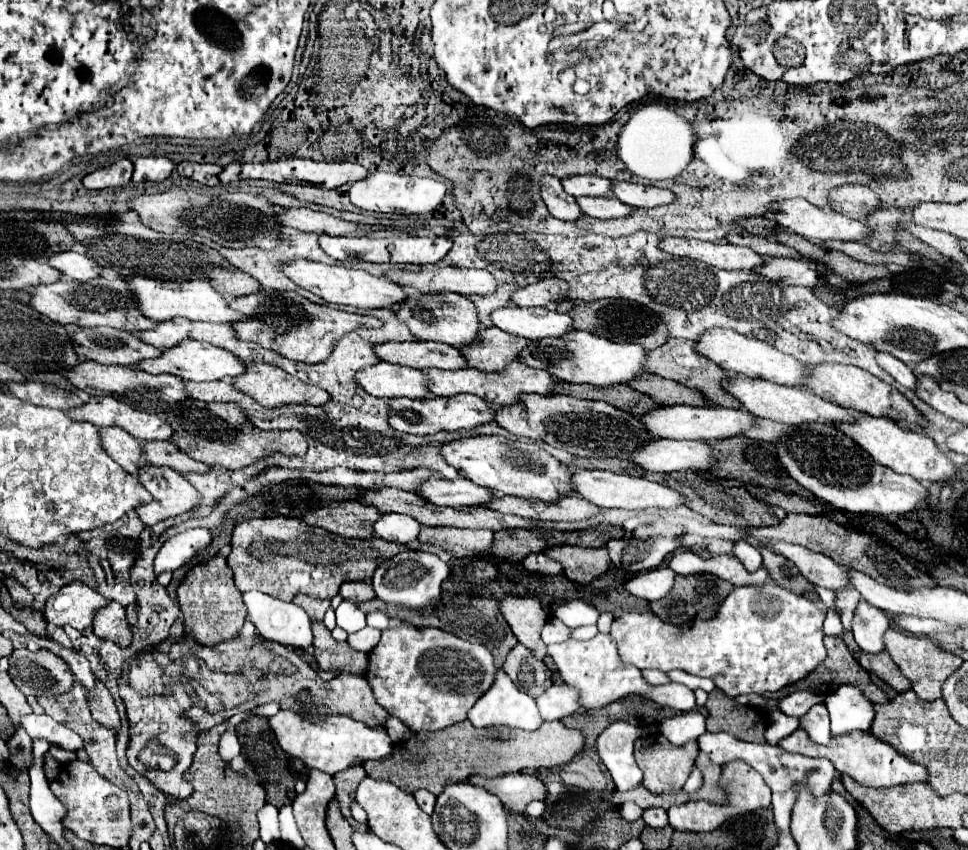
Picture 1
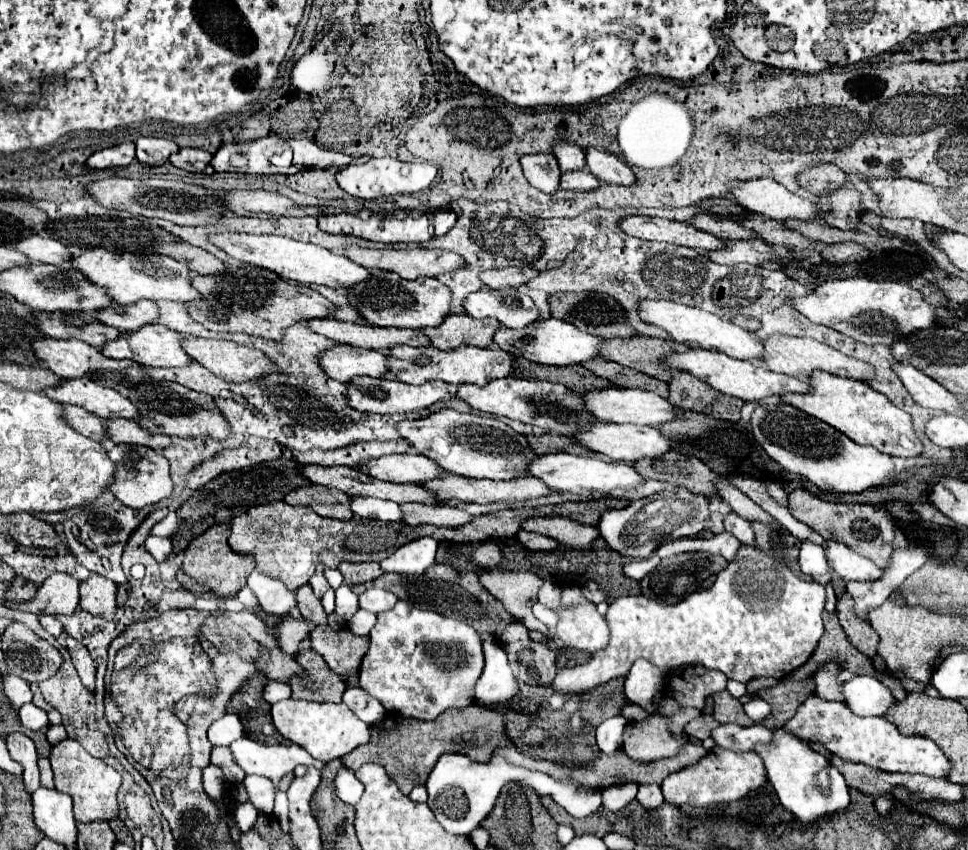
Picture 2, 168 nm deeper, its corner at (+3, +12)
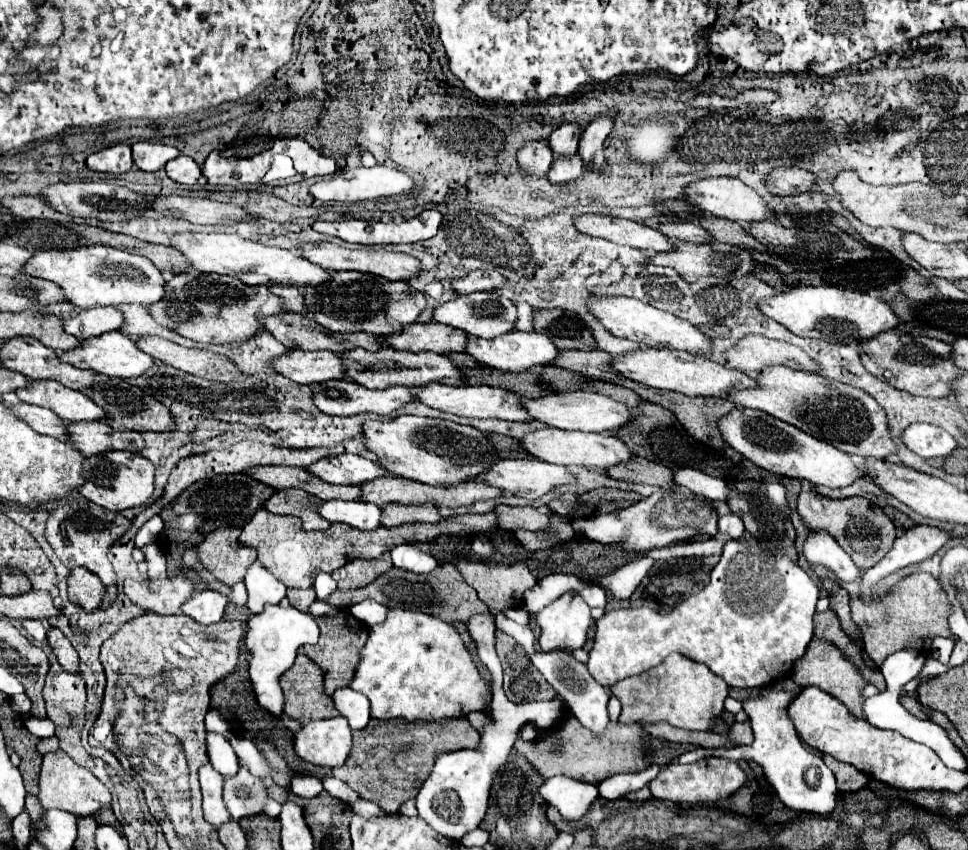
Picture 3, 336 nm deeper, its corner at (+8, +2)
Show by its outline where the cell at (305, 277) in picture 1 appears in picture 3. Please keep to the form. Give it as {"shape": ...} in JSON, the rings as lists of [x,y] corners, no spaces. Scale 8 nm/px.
{"shape":[[[180,233],[172,237],[172,245],[182,251],[194,269],[202,273],[220,273],[232,275],[246,285],[278,285],[278,287],[306,287],[320,285],[332,279],[332,273],[310,263],[302,255],[294,255],[292,251],[280,247],[268,247],[262,243],[254,243],[242,239],[238,235],[224,233]]]}

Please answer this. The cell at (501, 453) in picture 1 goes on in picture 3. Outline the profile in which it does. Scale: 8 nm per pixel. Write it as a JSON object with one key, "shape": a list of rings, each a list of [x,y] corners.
{"shape":[[[402,415],[390,421],[368,419],[364,423],[364,439],[366,447],[378,455],[380,465],[392,475],[428,485],[460,485],[474,481],[500,459],[482,431],[444,419],[412,415]]]}

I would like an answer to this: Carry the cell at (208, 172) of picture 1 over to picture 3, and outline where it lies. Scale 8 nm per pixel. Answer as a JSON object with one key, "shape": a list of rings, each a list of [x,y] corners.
{"shape":[[[180,155],[180,157],[172,159],[172,163],[168,163],[168,167],[166,167],[166,173],[172,181],[184,183],[184,185],[198,183],[198,179],[202,175],[196,161],[192,157],[186,157],[186,155]]]}

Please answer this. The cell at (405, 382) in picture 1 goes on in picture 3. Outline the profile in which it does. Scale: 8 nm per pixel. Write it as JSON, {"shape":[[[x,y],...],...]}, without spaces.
{"shape":[[[292,351],[276,359],[276,371],[284,377],[302,383],[314,385],[330,379],[346,379],[346,367],[342,357],[332,351]]]}

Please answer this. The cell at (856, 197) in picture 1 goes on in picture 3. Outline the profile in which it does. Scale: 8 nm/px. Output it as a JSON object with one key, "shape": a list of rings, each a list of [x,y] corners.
{"shape":[[[778,167],[768,175],[768,191],[774,195],[800,195],[812,189],[816,177],[800,167]]]}

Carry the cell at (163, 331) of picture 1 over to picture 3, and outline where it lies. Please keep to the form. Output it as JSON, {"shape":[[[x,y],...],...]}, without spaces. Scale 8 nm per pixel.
{"shape":[[[94,307],[82,311],[74,319],[64,319],[64,329],[78,339],[98,337],[110,331],[118,331],[124,325],[124,315],[114,307]]]}

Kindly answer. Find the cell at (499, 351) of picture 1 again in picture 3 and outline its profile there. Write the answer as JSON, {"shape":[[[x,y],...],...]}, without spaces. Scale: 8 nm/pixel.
{"shape":[[[414,323],[412,327],[404,327],[400,335],[390,335],[386,343],[394,349],[412,351],[412,353],[462,353],[466,351],[468,333],[446,327],[442,323]]]}

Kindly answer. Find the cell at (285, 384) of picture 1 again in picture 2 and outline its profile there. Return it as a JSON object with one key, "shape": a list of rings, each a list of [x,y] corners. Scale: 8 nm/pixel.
{"shape":[[[185,337],[185,341],[181,341],[181,347],[185,347],[185,353],[189,353],[189,357],[197,363],[201,363],[203,367],[207,367],[211,373],[215,373],[217,377],[225,379],[225,381],[233,381],[233,383],[243,383],[249,379],[259,379],[265,373],[277,371],[277,367],[257,349],[233,343],[233,341],[217,341],[217,339],[199,339],[199,337]]]}

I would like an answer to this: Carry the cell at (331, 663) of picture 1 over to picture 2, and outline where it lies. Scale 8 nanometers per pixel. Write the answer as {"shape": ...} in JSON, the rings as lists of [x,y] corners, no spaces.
{"shape":[[[303,585],[295,591],[295,597],[297,597],[297,607],[301,611],[301,615],[307,619],[307,621],[313,621],[315,625],[323,627],[327,621],[325,621],[325,611],[321,607],[321,601],[313,595],[313,589],[309,585]]]}

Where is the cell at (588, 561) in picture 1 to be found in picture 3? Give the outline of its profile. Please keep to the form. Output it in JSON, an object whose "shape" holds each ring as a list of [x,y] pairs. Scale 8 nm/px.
{"shape":[[[498,505],[498,527],[504,531],[548,531],[550,529],[550,517],[546,513],[540,513],[534,507],[506,507]]]}

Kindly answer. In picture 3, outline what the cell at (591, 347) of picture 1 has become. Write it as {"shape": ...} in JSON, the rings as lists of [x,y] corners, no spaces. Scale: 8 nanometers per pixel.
{"shape":[[[510,331],[508,335],[500,335],[496,339],[482,339],[482,337],[470,337],[466,353],[476,357],[476,361],[500,369],[500,371],[534,371],[542,369],[544,365],[550,365],[552,361],[558,359],[560,351],[558,347],[550,341],[548,335],[544,333],[520,333],[520,331]]]}

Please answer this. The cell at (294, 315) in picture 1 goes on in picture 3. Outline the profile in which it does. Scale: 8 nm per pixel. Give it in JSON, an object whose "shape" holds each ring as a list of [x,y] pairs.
{"shape":[[[188,271],[174,275],[166,283],[166,295],[160,303],[154,303],[150,309],[152,317],[176,331],[182,337],[202,341],[202,343],[242,343],[256,337],[264,325],[262,319],[270,315],[282,315],[288,311],[286,301],[276,297],[264,285],[244,285],[240,279],[216,273]]]}

